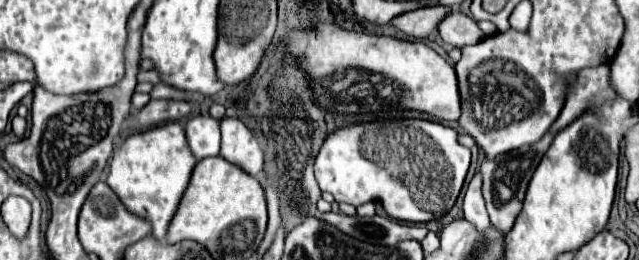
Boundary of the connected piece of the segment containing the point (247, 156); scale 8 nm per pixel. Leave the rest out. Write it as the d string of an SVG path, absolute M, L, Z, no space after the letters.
M221 119L221 157L253 177L263 171L261 145L239 119Z

